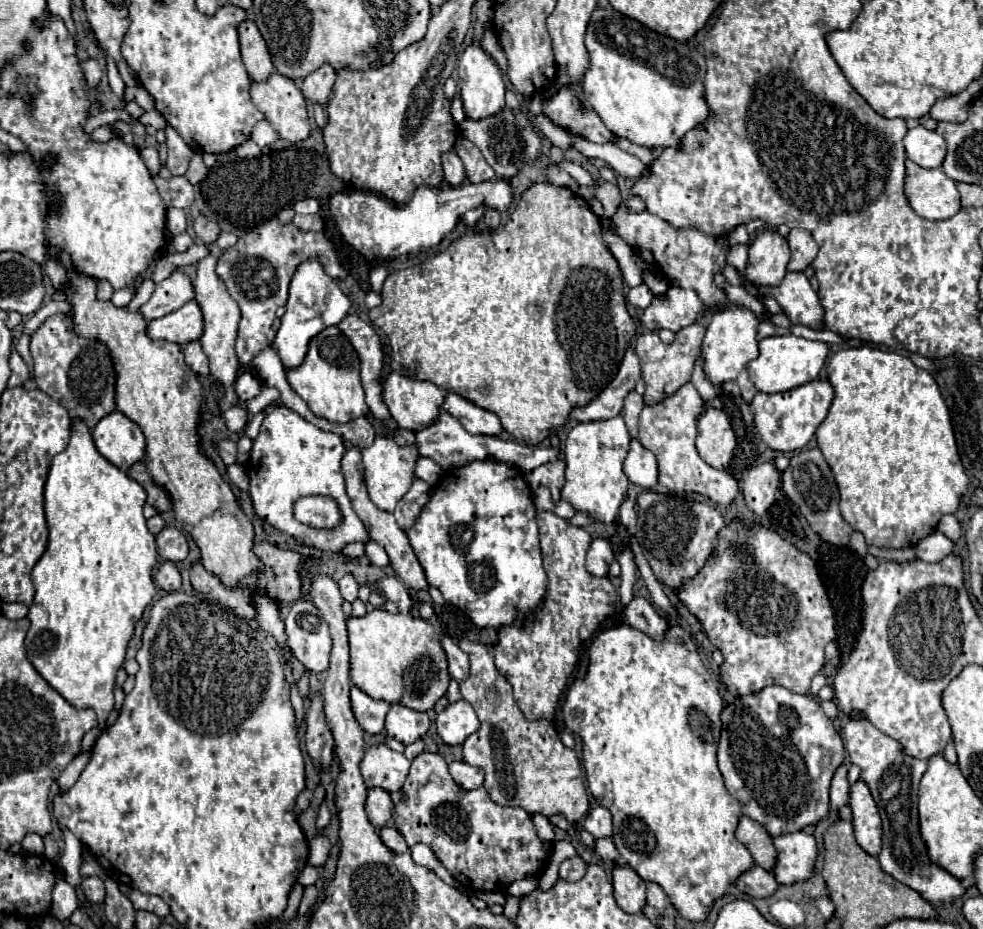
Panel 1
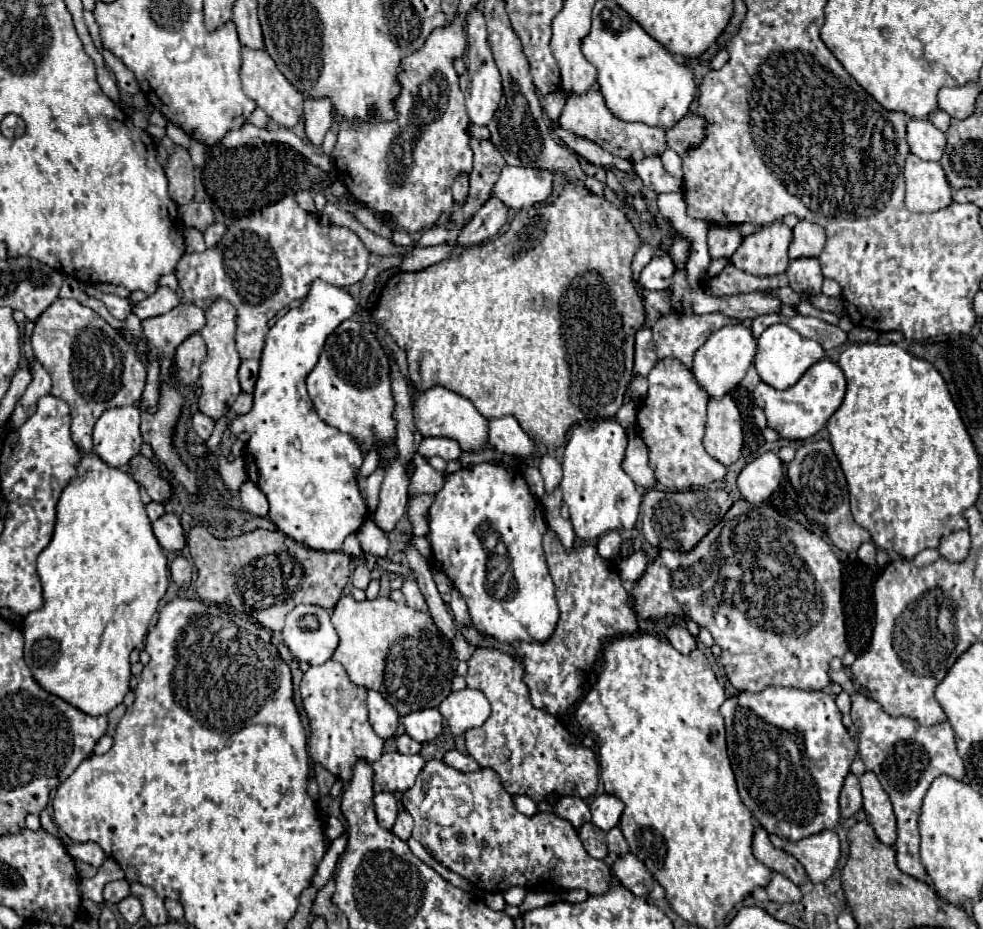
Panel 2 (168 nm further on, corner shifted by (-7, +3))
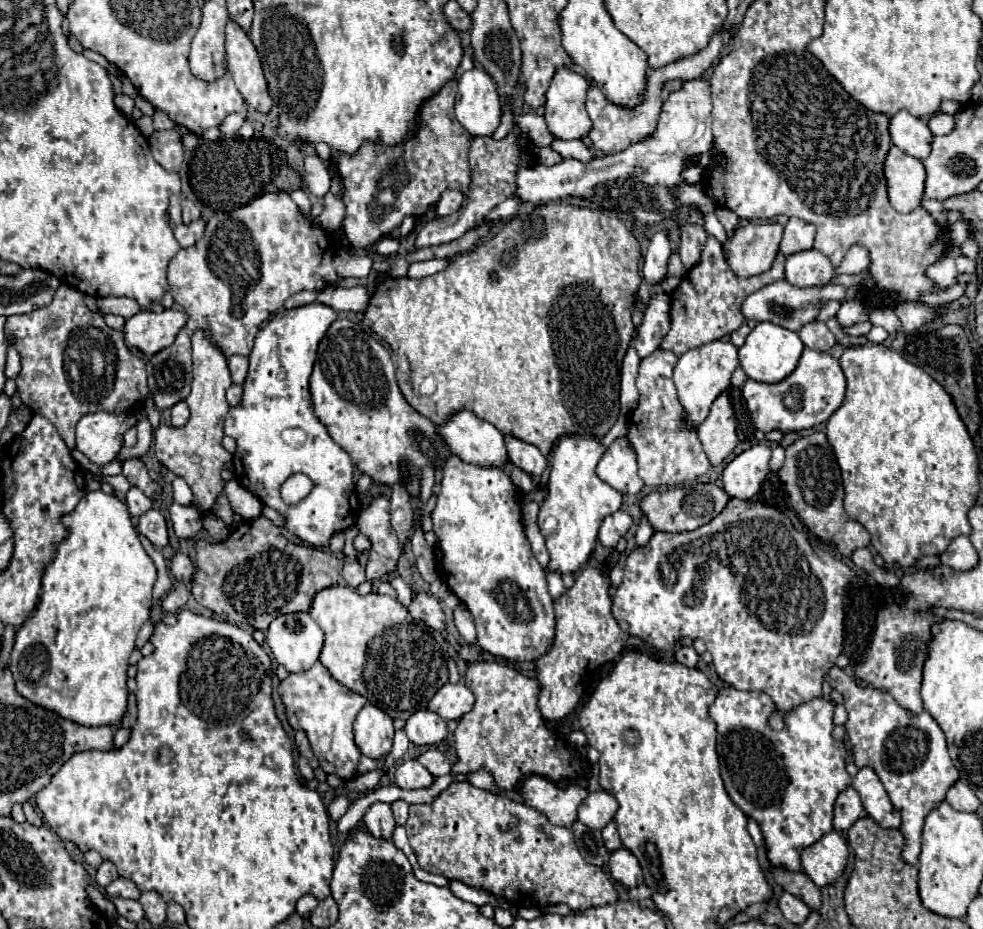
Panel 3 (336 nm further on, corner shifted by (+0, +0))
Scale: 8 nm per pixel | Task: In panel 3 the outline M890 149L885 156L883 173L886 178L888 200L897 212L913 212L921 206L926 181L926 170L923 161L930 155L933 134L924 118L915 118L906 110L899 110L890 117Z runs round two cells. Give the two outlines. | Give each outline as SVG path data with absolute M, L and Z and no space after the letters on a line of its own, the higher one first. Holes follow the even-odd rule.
M899 110L890 117L889 132L891 144L895 144L913 156L924 161L930 155L933 134L924 118L915 118L906 110Z
M891 144L883 163L883 173L888 200L894 210L906 214L921 206L926 181L923 161Z

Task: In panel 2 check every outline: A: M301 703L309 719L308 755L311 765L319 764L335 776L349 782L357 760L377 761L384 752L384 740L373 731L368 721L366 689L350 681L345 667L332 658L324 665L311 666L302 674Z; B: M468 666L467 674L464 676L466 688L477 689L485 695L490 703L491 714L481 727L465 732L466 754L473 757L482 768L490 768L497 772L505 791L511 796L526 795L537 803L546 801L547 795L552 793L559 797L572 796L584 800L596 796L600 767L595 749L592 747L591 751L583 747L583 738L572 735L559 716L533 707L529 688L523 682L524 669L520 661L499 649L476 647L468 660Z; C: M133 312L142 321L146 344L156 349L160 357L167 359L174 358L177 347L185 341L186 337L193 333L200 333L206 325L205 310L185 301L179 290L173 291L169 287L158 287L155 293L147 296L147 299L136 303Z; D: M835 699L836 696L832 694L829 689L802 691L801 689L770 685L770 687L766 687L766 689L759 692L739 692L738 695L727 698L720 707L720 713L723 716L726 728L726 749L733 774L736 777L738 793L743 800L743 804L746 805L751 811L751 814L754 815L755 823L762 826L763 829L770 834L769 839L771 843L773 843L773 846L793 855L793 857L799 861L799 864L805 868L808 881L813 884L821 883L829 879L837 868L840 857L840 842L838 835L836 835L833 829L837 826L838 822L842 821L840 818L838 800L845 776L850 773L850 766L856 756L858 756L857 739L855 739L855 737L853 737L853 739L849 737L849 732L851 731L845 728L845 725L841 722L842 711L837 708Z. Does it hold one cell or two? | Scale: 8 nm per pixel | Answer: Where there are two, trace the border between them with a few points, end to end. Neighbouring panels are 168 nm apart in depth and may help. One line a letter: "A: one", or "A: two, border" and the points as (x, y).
A: one
B: one
C: two, border (184, 300), (167, 312), (150, 316), (142, 321)
D: two, border (832, 830), (824, 828), (799, 840), (790, 840), (777, 834), (770, 834)

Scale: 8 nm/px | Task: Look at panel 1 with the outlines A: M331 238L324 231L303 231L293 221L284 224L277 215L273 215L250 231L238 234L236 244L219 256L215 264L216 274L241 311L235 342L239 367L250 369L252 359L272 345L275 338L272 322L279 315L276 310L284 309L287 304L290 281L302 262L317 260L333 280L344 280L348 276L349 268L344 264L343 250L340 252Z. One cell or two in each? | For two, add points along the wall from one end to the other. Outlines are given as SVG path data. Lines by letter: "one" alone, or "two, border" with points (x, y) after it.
A: one

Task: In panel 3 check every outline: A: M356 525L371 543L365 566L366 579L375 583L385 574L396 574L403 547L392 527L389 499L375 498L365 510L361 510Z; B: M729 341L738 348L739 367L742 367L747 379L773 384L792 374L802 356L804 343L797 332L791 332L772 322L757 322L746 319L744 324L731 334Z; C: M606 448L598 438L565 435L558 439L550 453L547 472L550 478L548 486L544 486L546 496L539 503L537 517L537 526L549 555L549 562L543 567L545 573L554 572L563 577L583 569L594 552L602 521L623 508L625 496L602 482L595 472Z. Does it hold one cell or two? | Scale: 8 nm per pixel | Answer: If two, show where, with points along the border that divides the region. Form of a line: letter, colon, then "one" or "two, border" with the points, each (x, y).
A: one
B: two, border (757, 322), (747, 336), (738, 348)
C: one

